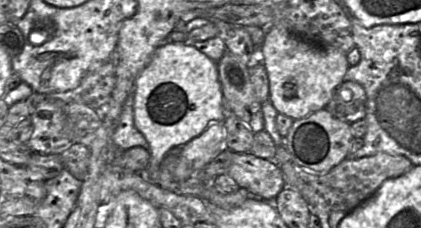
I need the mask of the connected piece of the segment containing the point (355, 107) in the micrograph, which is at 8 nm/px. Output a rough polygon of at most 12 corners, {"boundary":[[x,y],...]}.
{"boundary":[[343,81],[325,107],[353,123],[364,119],[367,97],[355,81]]}

